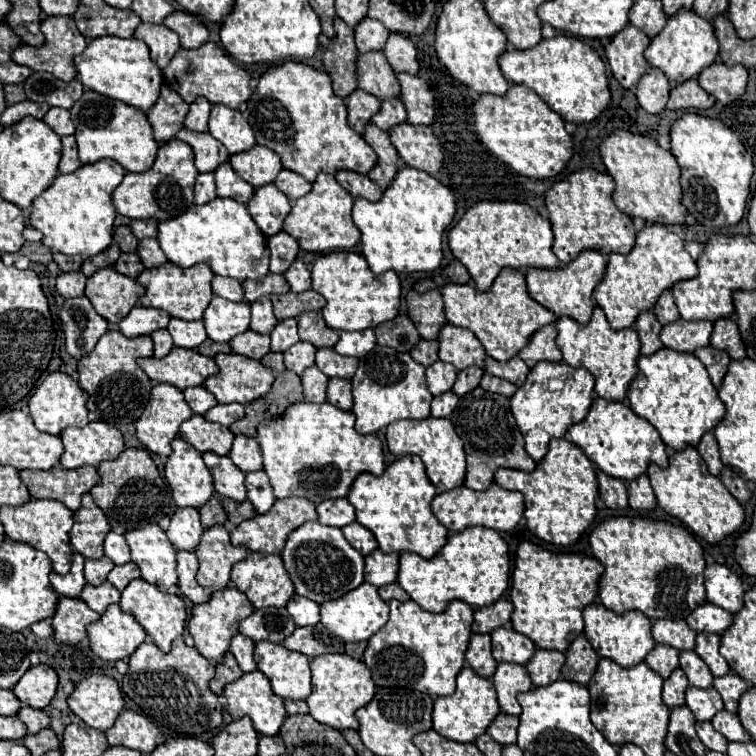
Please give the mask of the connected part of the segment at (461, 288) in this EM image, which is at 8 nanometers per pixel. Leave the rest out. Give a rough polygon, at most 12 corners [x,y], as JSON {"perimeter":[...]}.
{"perimeter":[[510,267],[486,293],[448,283],[448,323],[508,361],[556,321]]}

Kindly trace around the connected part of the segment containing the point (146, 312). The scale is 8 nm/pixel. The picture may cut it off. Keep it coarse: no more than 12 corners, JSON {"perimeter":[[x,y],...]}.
{"perimeter":[[136,305],[118,325],[126,337],[164,329],[170,315]]}

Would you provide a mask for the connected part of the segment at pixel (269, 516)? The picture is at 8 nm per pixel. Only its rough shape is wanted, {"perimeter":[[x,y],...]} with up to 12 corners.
{"perimeter":[[306,497],[276,499],[240,523],[232,545],[280,553],[290,531],[316,521]]}

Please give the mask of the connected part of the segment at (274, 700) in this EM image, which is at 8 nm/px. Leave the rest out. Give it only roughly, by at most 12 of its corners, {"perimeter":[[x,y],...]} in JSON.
{"perimeter":[[258,669],[228,683],[222,697],[234,719],[248,715],[262,735],[286,717]]}

